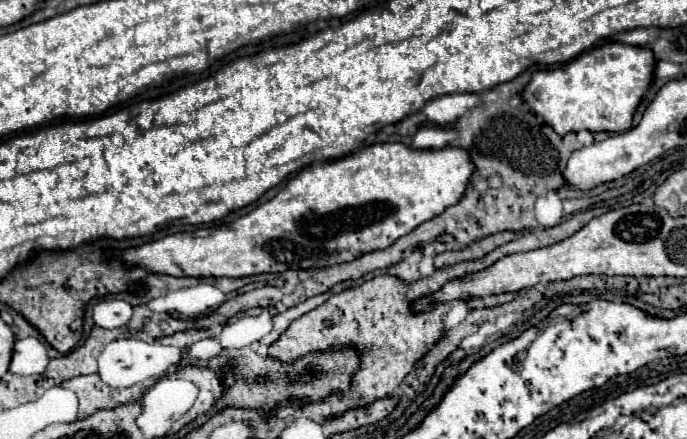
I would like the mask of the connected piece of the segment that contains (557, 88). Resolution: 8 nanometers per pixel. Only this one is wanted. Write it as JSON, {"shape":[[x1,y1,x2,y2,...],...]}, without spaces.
{"shape":[[608,42,586,50,566,66,534,72,522,96,532,112,544,116,558,134,568,132,624,132,632,126,634,112,654,80,654,52,650,48]]}

